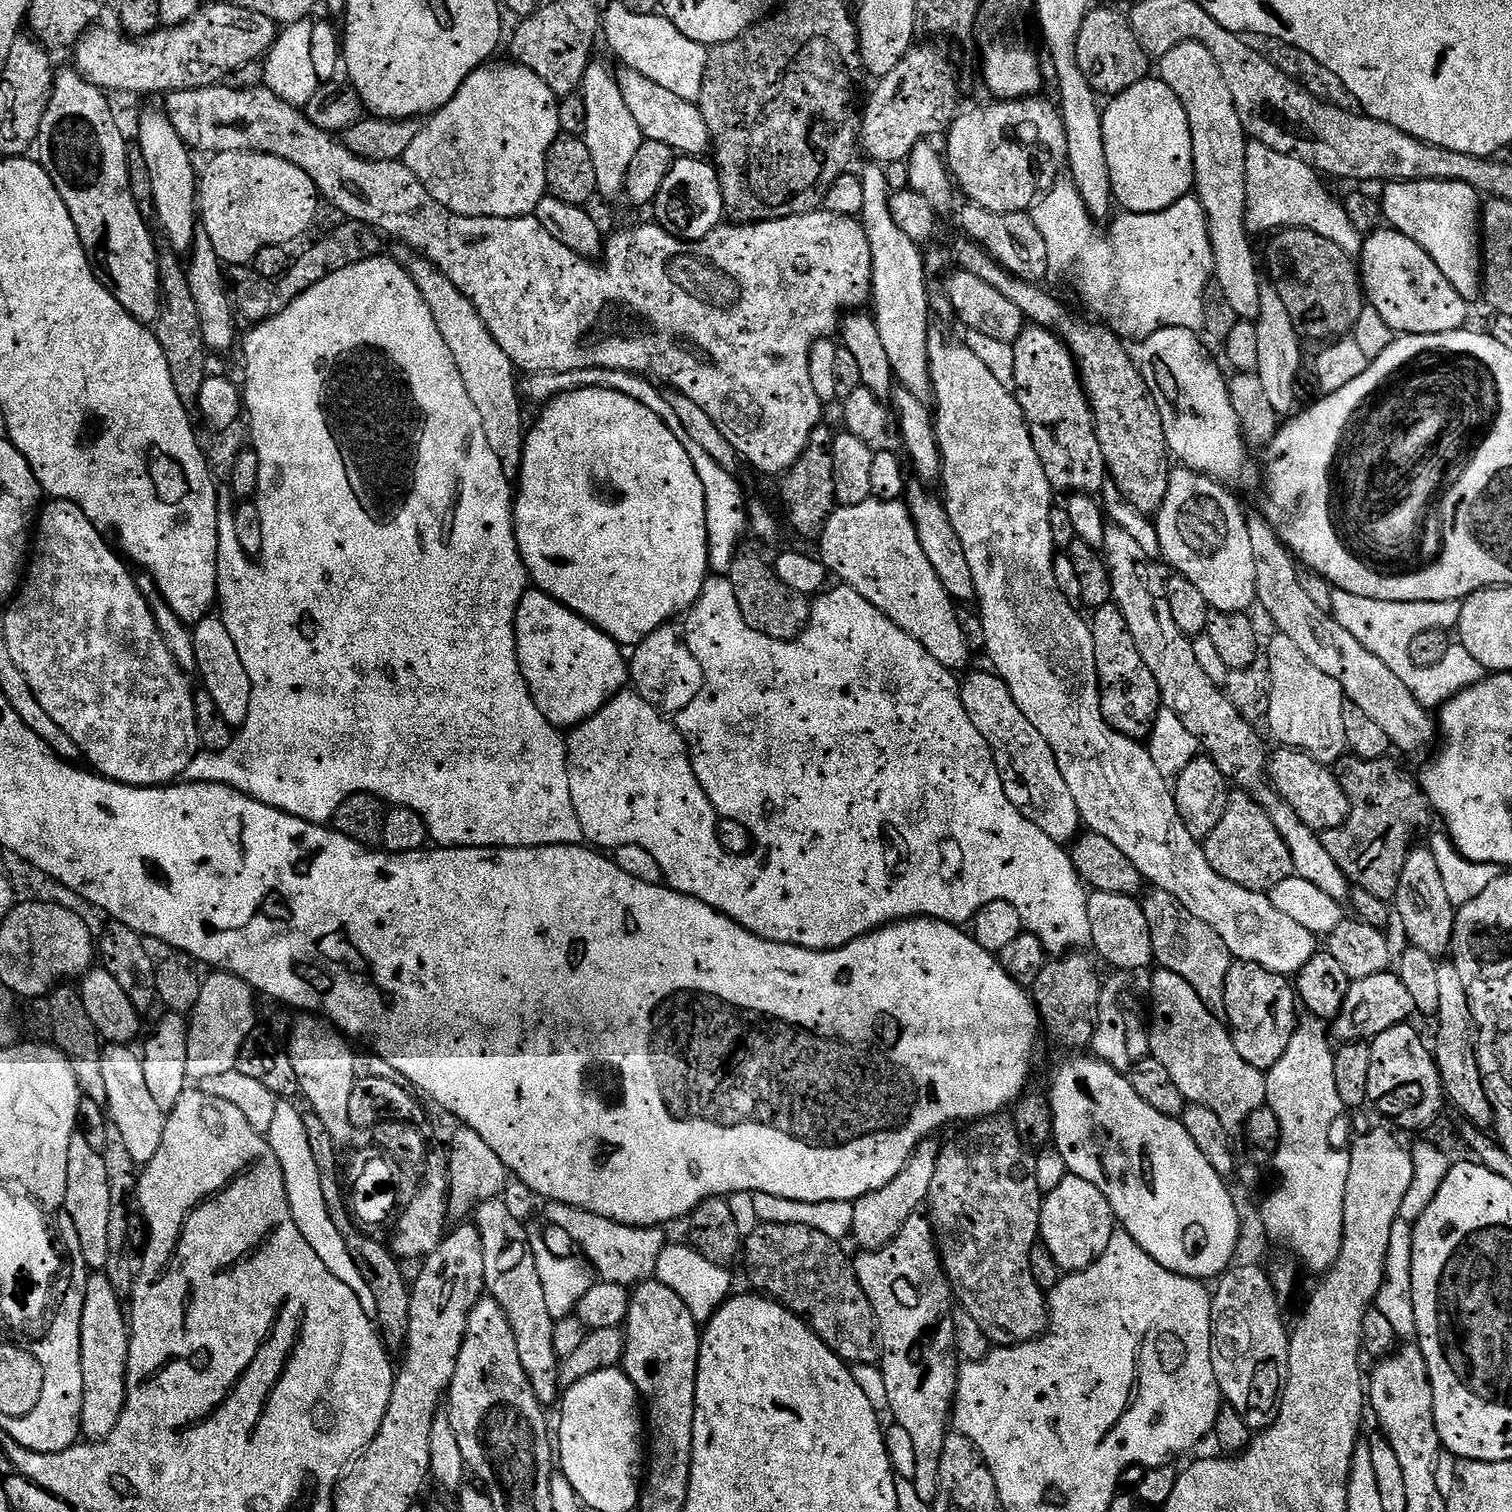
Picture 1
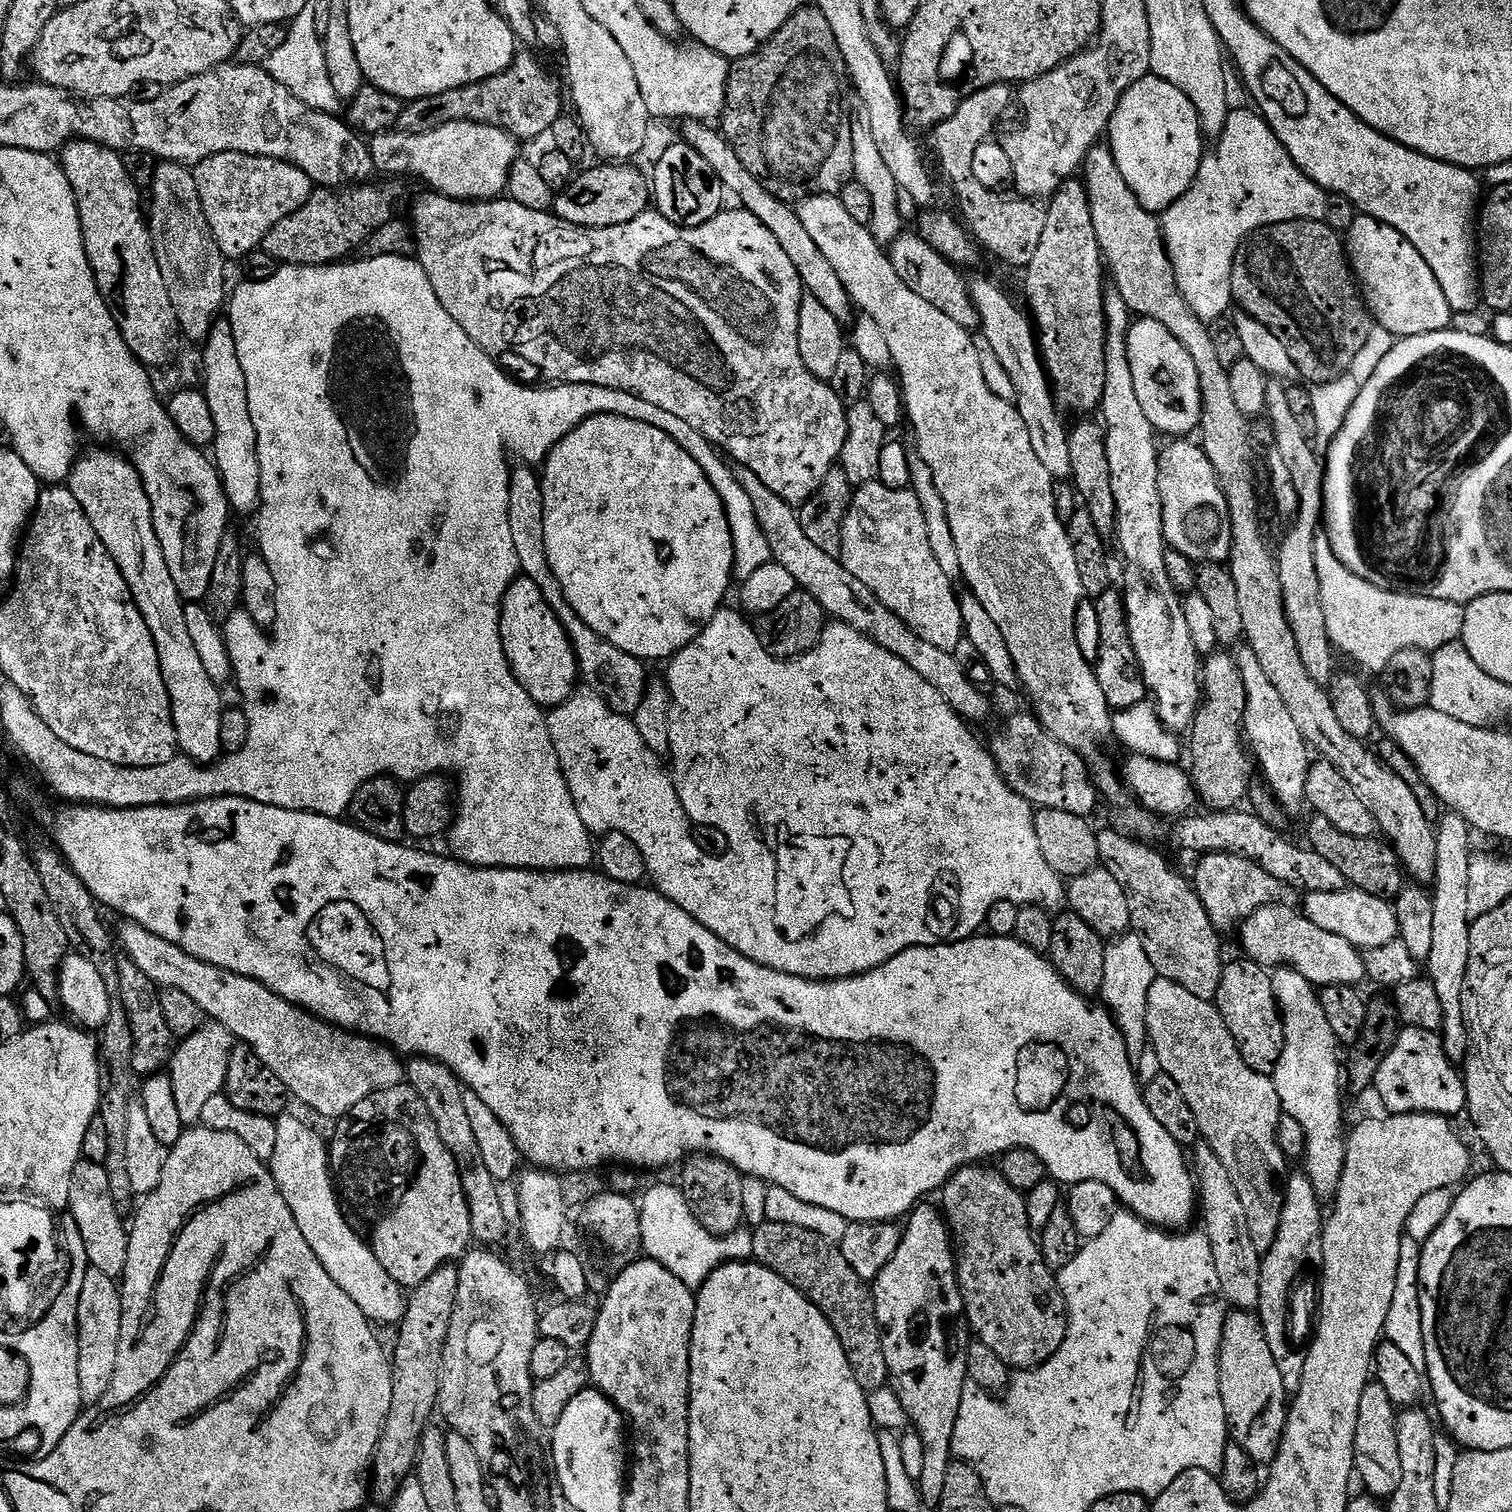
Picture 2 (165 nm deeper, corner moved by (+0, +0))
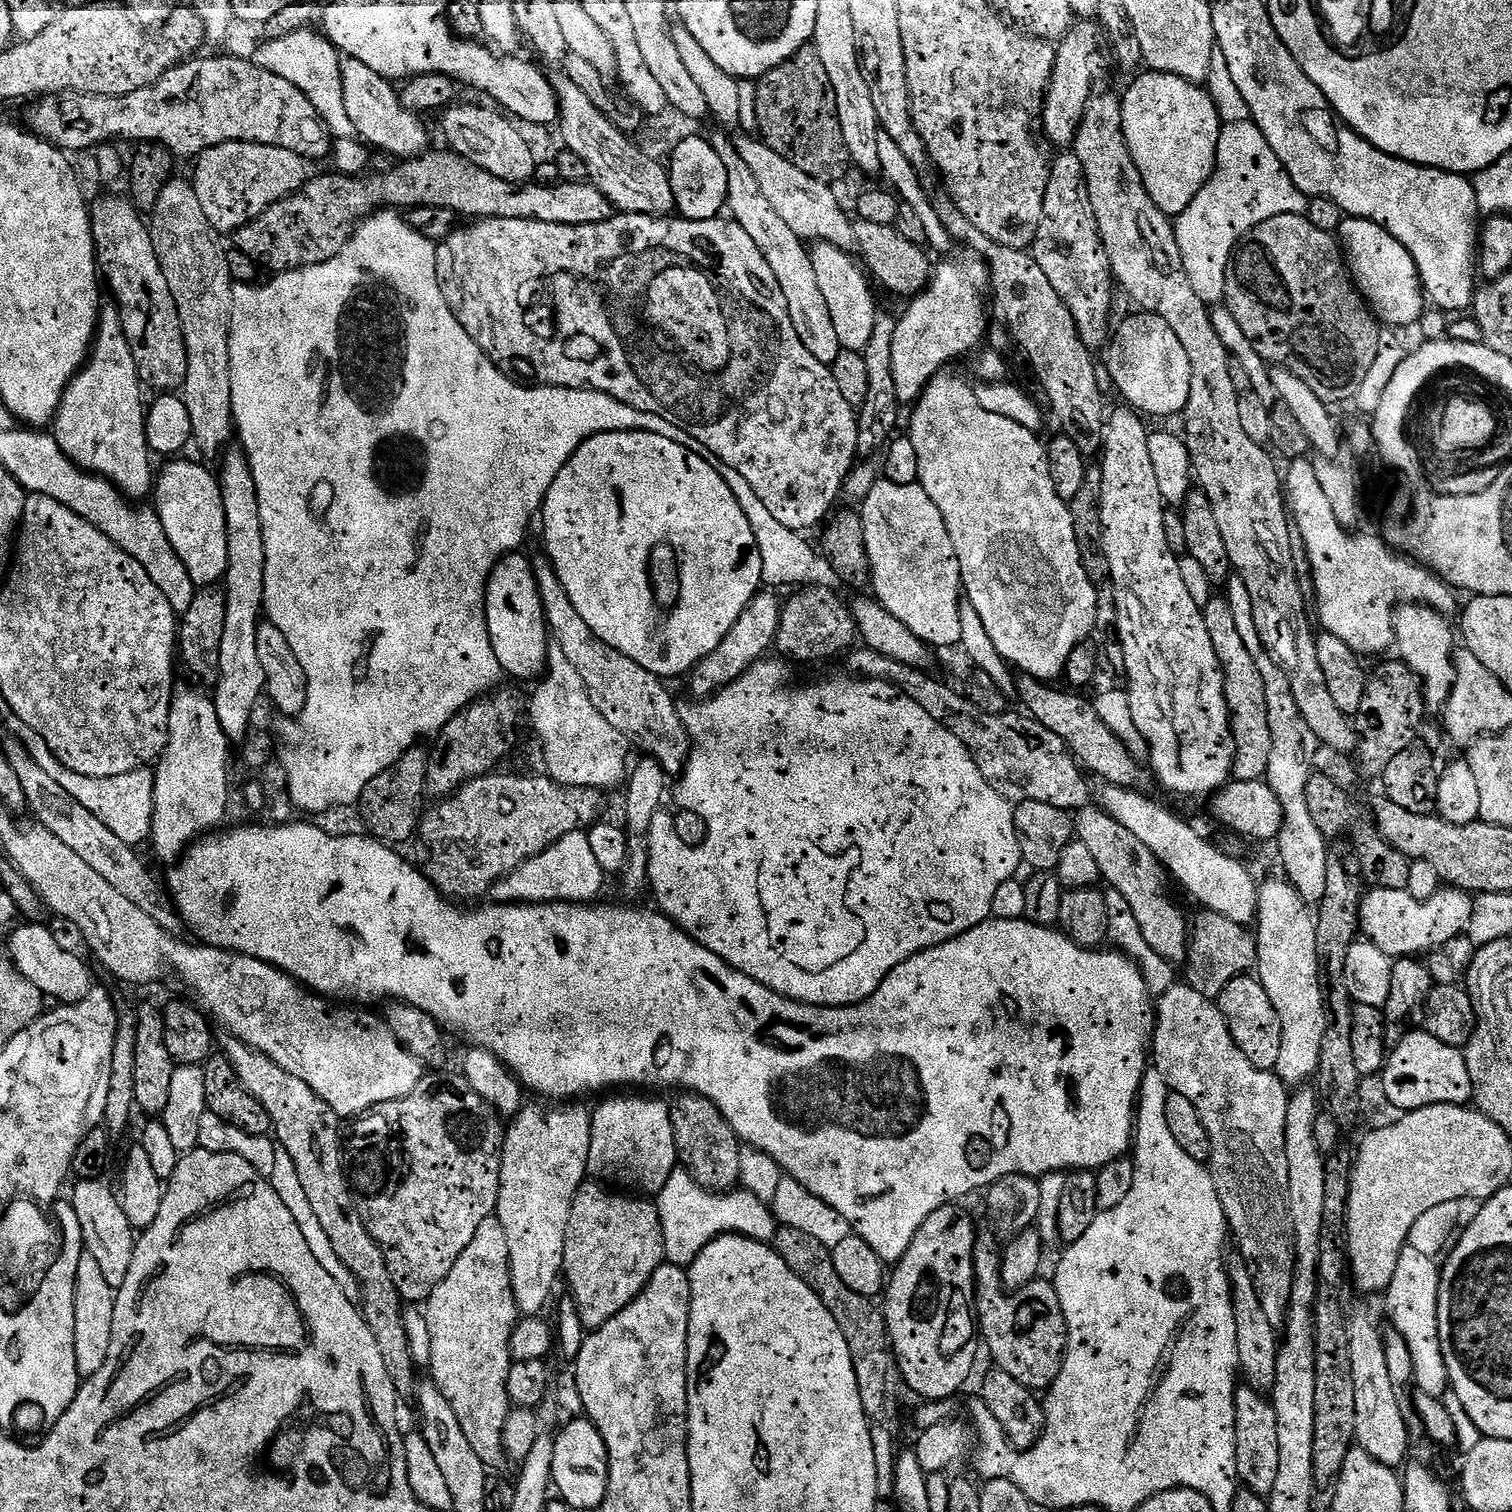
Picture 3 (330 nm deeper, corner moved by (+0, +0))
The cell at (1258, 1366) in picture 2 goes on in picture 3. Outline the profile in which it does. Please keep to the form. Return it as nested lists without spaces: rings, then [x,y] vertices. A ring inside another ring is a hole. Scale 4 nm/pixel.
[[[1247,1386],[1237,1387],[1234,1410],[1236,1411],[1236,1475],[1239,1483],[1254,1494],[1267,1498],[1274,1490],[1274,1482],[1278,1475],[1278,1418],[1274,1418],[1269,1397]]]

